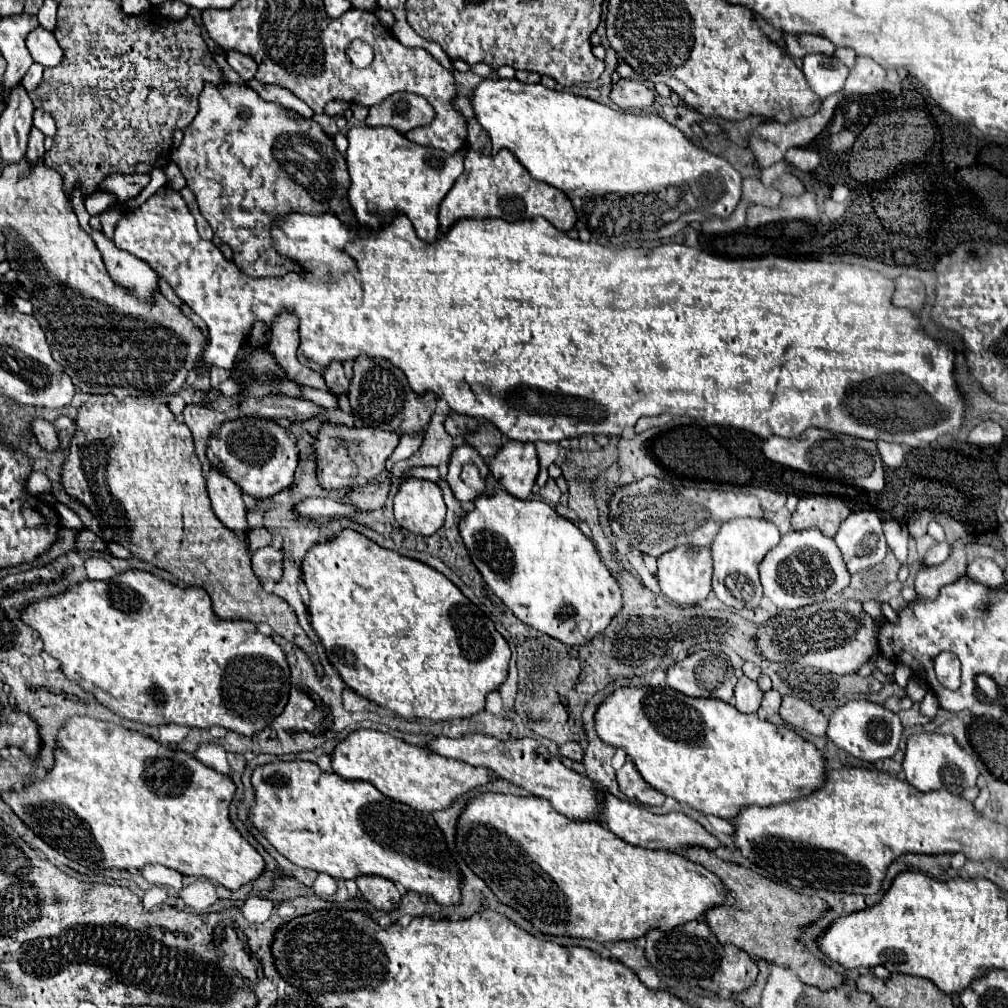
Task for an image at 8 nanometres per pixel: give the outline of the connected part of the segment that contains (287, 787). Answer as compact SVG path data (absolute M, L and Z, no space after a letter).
M273 761L255 769L253 779L255 805L251 823L271 841L271 845L299 867L327 873L335 879L352 879L362 875L385 877L401 883L407 891L431 897L439 905L459 905L463 873L447 849L441 829L429 811L415 811L381 795L367 781L349 781L337 773L325 773L309 761Z

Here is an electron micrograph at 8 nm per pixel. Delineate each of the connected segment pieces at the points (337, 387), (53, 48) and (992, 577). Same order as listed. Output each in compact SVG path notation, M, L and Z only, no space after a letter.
M331 361L329 365L323 367L323 379L327 383L327 389L335 395L347 395L349 393L349 383L351 379L345 375L345 367L339 361Z
M37 27L27 35L27 49L33 61L43 67L55 67L63 57L63 51L57 45L55 35L43 27Z
M977 557L975 561L971 561L967 565L967 575L989 587L999 587L1005 581L1003 569L999 565L995 565L995 561L985 559L985 557Z

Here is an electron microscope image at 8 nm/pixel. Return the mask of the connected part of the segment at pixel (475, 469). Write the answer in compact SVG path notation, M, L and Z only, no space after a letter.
M461 445L451 453L447 483L461 503L473 503L485 493L487 475L489 467L473 447Z

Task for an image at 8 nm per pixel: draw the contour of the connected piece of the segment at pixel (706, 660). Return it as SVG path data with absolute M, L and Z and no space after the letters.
M695 651L687 655L683 661L677 661L667 669L667 685L675 691L689 695L689 697L701 697L701 699L721 699L725 703L733 703L733 689L735 689L737 677L733 673L731 661L727 655L713 655L711 651Z

